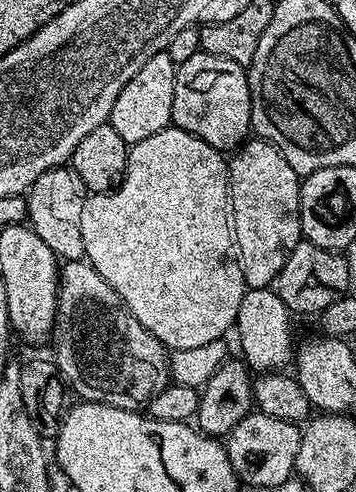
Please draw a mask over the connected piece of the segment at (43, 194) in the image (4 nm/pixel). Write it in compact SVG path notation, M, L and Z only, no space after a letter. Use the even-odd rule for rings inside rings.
M70 166L45 171L27 191L27 221L60 260L80 260L85 257L80 217L87 195L80 176Z

